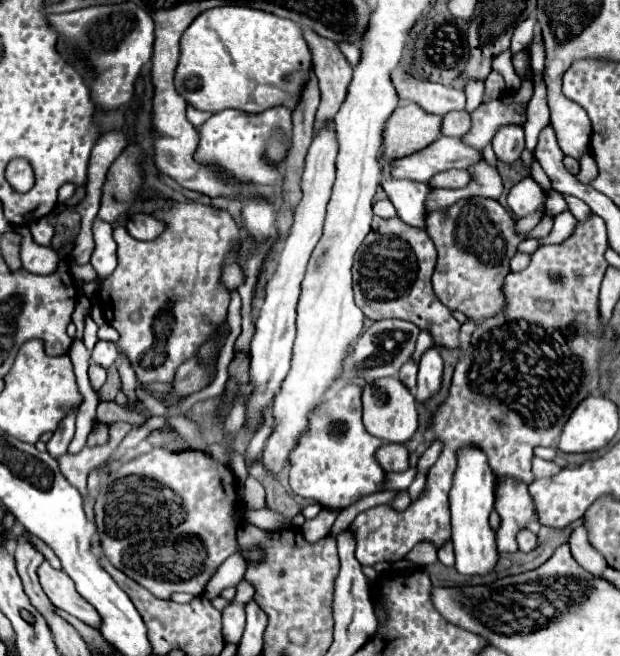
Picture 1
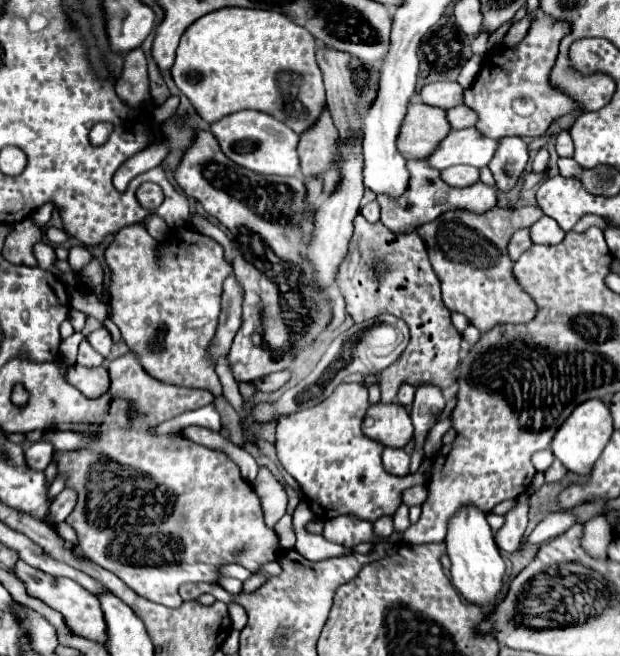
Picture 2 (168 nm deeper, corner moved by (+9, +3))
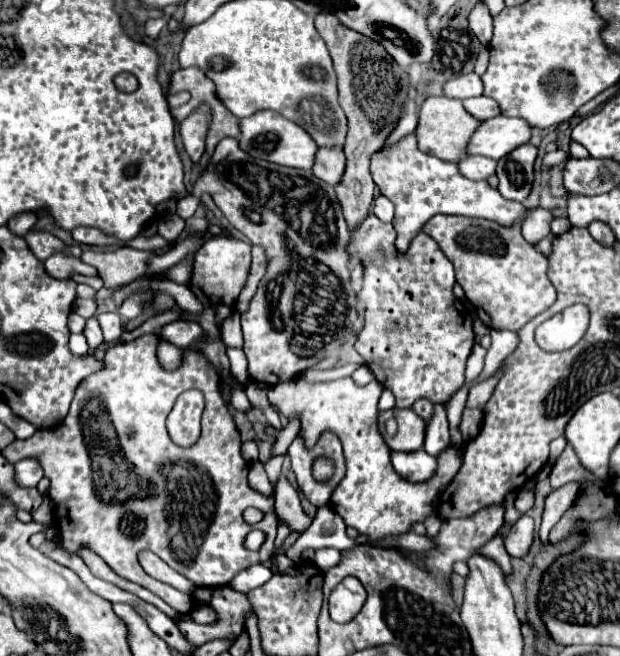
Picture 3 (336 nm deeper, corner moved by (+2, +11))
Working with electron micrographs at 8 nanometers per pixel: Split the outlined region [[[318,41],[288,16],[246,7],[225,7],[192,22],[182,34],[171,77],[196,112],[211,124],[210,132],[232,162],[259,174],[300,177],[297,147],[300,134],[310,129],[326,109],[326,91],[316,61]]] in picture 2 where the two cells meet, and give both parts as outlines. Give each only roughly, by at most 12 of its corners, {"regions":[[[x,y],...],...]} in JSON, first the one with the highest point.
{"regions":[[[225,7],[182,34],[171,77],[209,124],[326,109],[318,41]],[[266,112],[211,124],[223,154],[259,174],[301,176],[300,135]]]}

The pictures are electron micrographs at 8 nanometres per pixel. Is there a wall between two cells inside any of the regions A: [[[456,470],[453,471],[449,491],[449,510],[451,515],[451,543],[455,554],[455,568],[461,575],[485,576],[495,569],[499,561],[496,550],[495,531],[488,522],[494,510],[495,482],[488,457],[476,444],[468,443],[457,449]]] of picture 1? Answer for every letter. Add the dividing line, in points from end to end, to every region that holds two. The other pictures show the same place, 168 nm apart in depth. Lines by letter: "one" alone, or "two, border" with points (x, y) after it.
A: one

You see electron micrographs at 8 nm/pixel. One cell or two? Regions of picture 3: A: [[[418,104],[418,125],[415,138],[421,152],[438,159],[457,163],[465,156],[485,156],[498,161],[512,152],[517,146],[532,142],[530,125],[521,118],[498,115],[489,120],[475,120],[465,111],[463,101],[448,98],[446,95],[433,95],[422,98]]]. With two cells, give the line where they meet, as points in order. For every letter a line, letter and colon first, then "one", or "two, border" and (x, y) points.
A: two, border (481, 121), (465, 145), (464, 151), (467, 154)

